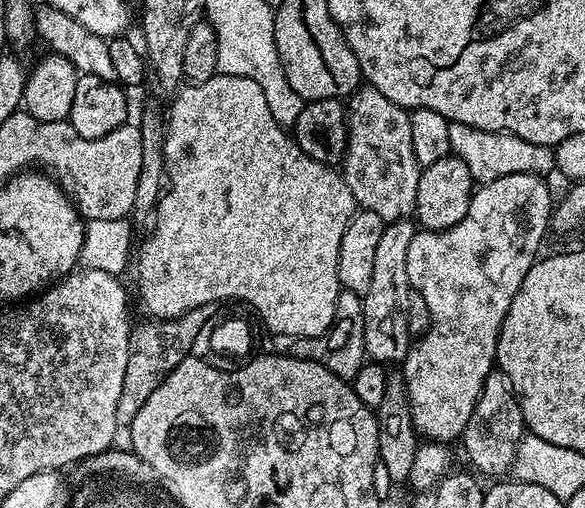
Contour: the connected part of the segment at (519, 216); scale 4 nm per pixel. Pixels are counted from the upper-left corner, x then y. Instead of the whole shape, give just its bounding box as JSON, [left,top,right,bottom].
[402,172,554,445]

